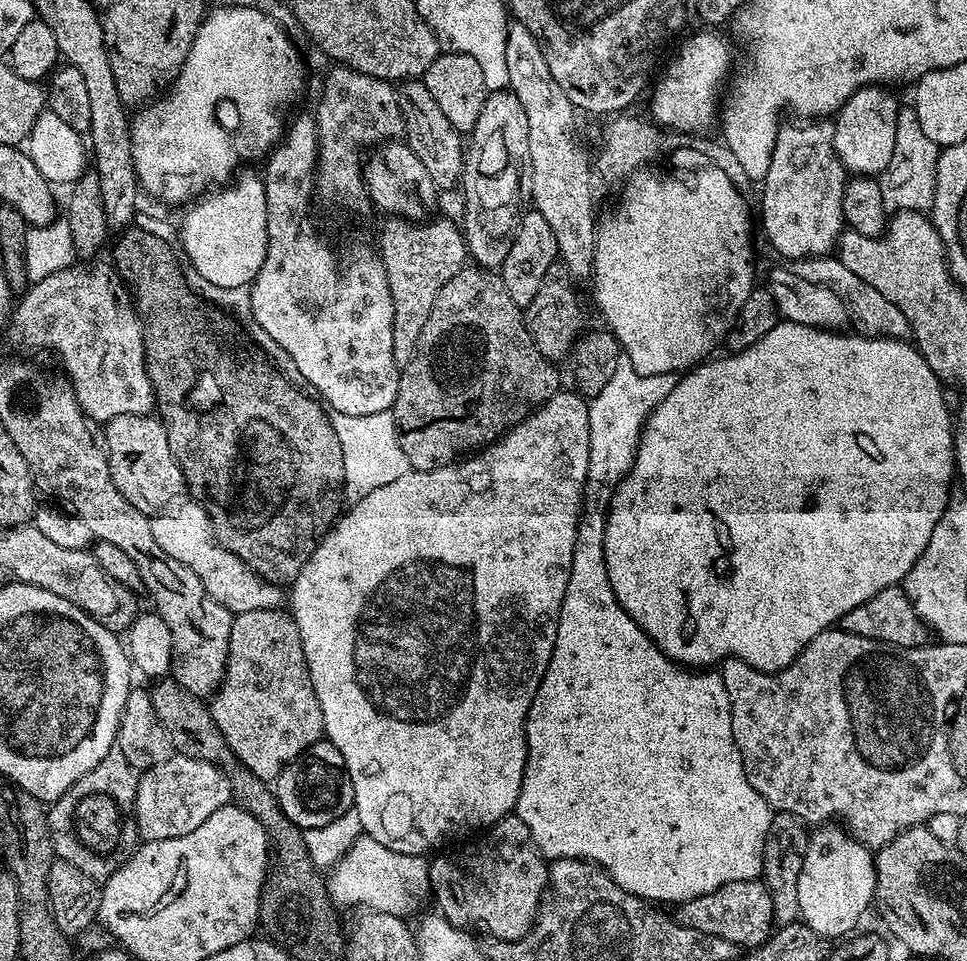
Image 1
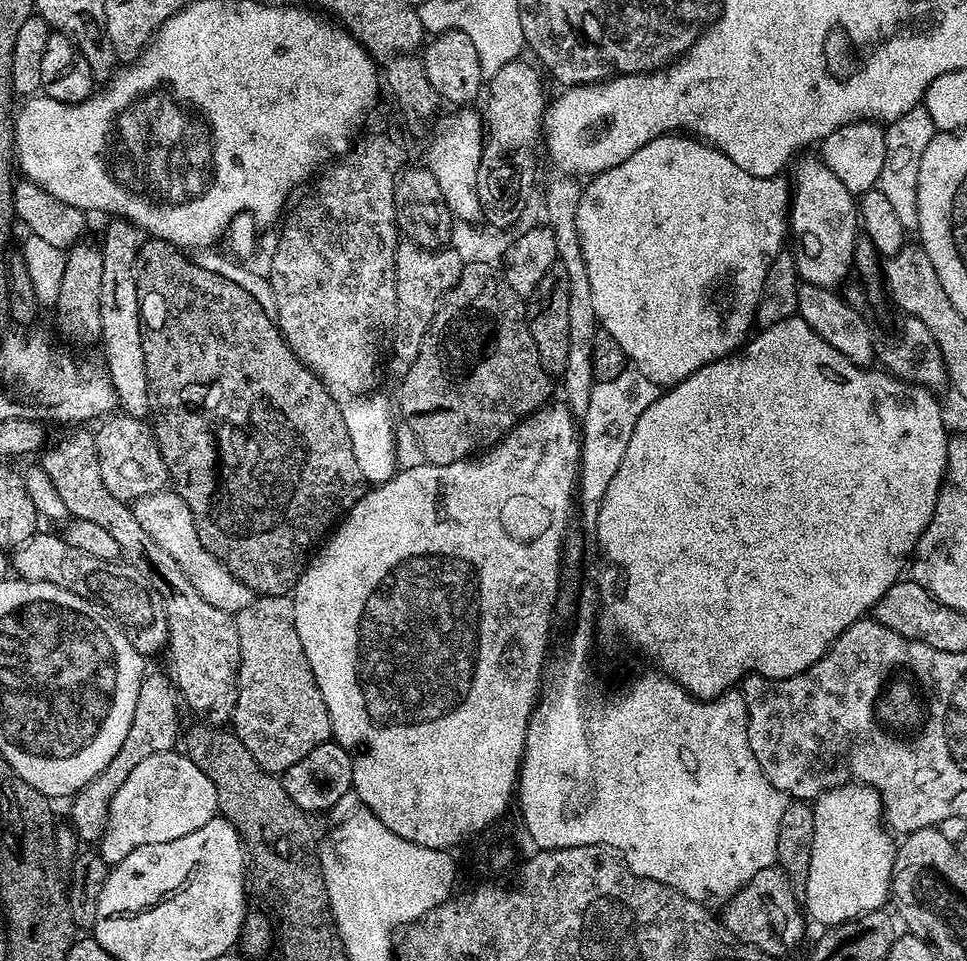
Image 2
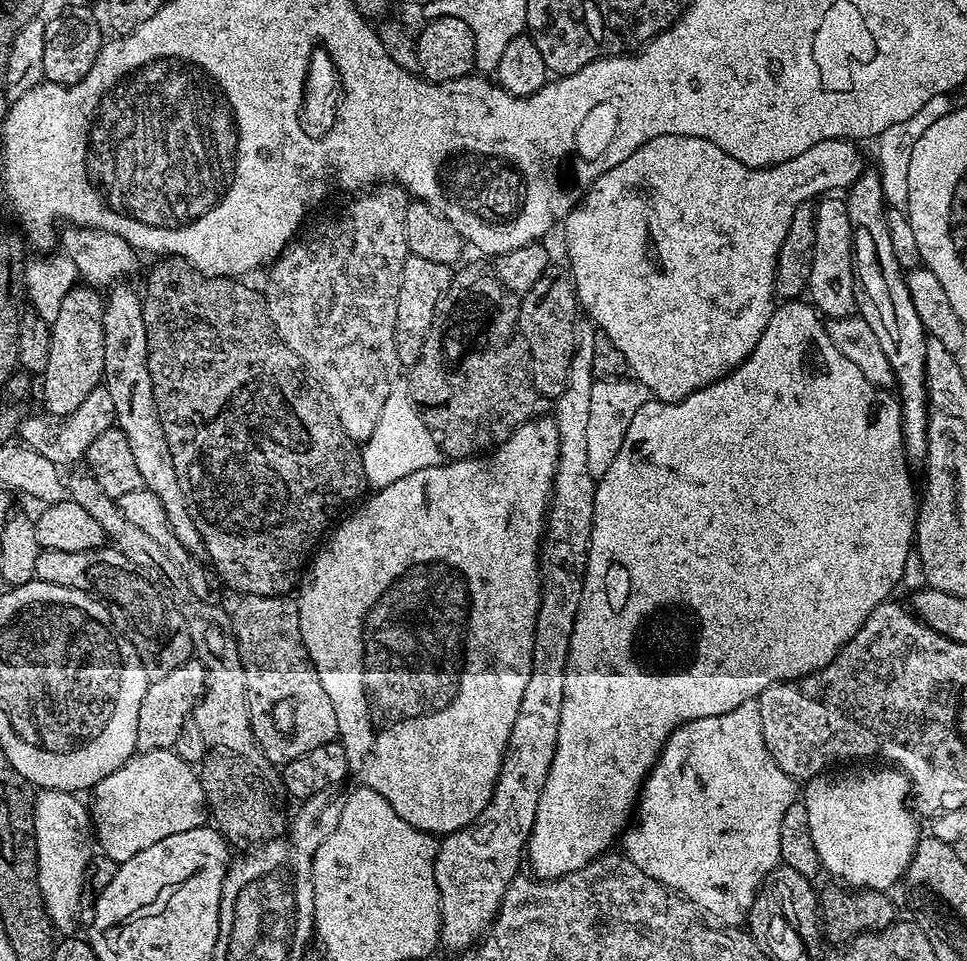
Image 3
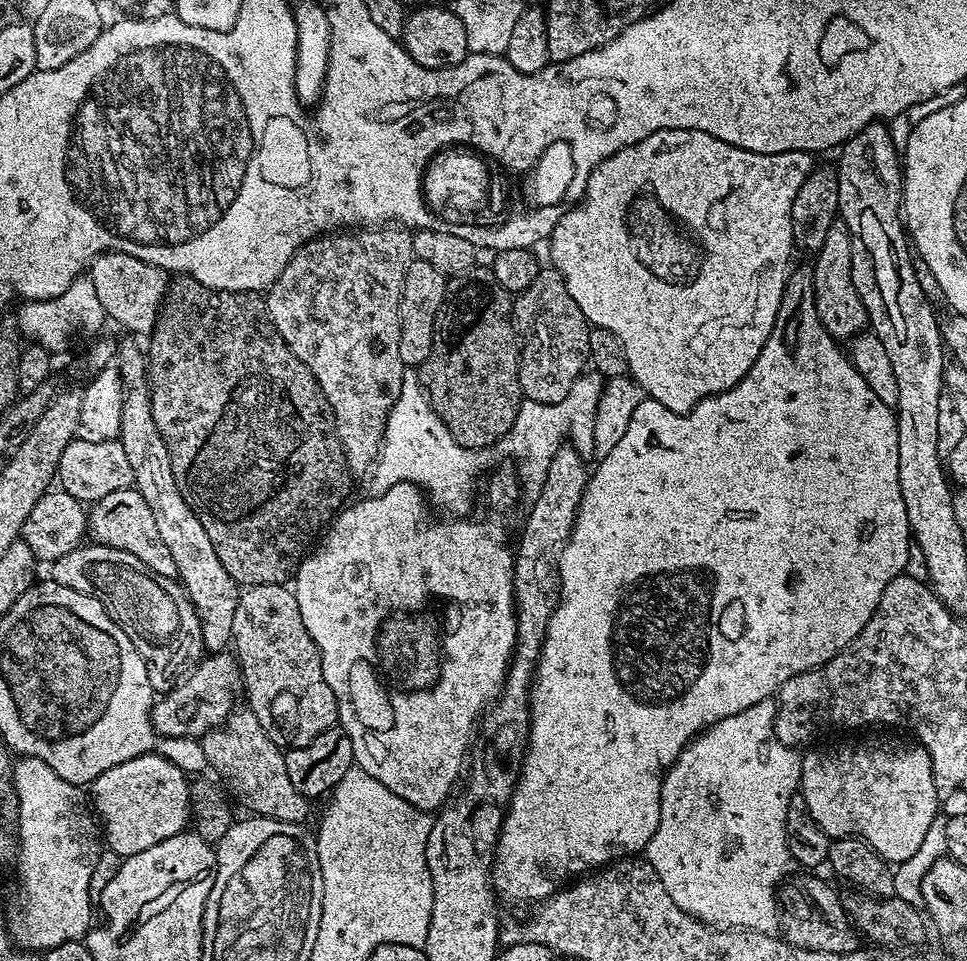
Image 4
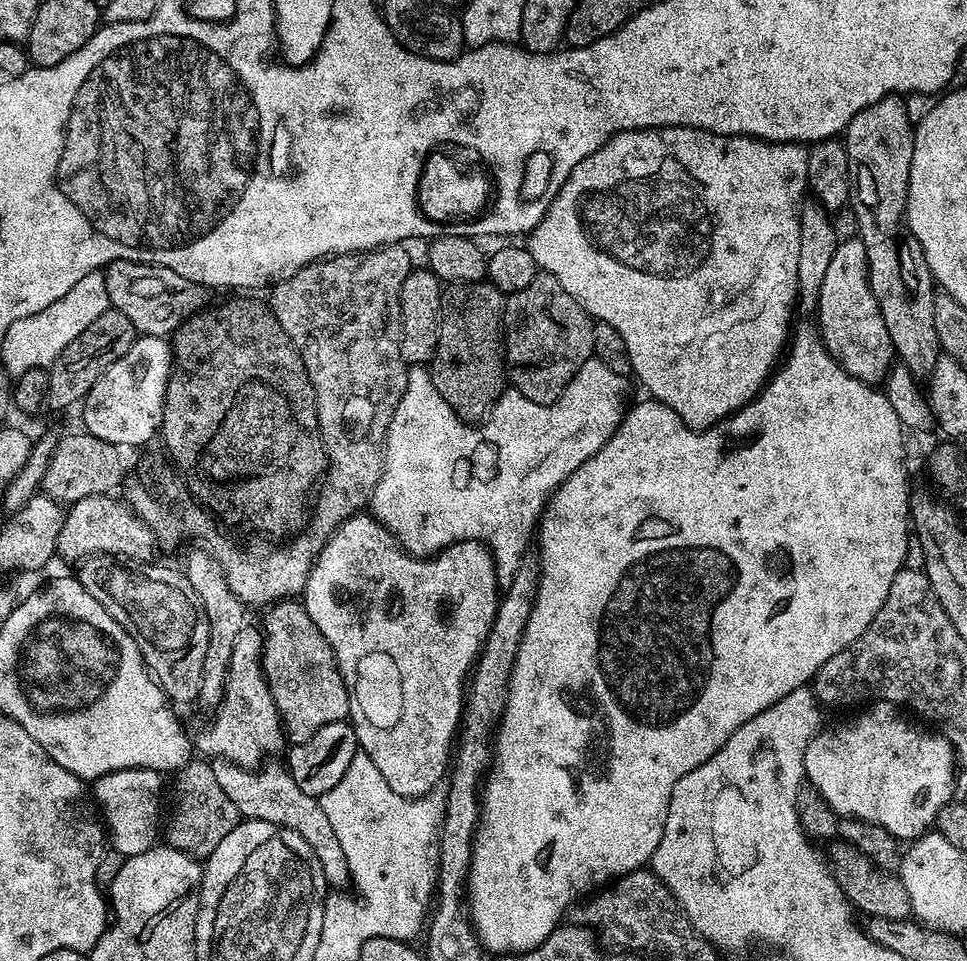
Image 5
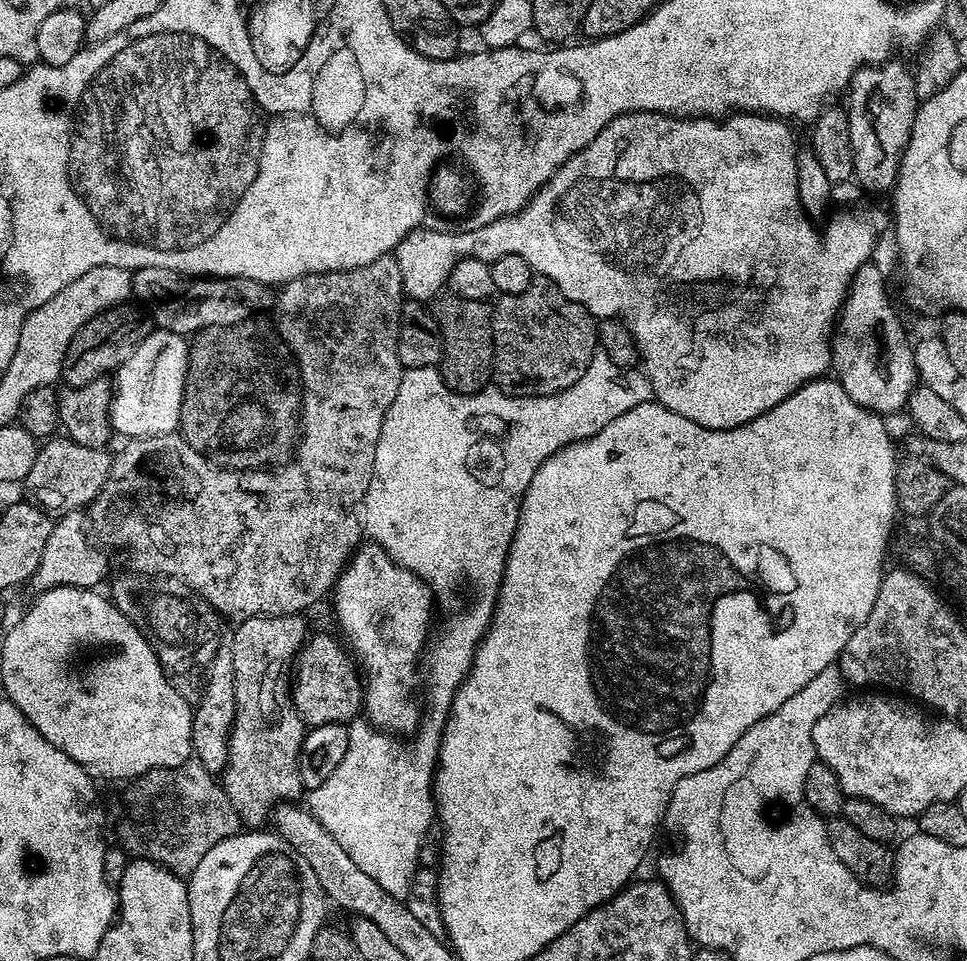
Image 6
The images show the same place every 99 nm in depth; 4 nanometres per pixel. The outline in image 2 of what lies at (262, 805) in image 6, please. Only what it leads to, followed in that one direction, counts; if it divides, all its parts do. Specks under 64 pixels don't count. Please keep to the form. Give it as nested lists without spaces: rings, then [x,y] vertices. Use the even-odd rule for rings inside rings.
[[[145,675],[142,686],[138,690],[138,706],[134,706],[134,722],[130,722],[130,730],[126,734],[126,742],[122,742],[122,747],[118,754],[94,778],[85,788],[80,789],[75,796],[71,797],[72,804],[72,821],[70,827],[81,841],[92,840],[99,841],[104,834],[104,827],[108,821],[108,807],[110,798],[130,778],[130,770],[142,762],[142,758],[150,758],[150,754],[159,752],[171,752],[178,744],[178,728],[176,732],[176,700],[178,704],[178,693],[169,677]],[[84,839],[84,840],[83,840]]]

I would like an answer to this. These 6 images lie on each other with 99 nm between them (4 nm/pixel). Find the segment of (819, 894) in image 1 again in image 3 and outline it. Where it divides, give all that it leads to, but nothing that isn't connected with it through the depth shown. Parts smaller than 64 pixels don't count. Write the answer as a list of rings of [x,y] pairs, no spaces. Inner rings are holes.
[[[895,766],[880,767],[884,768],[860,768],[857,772],[814,776],[803,785],[802,802],[806,806],[806,815],[810,817],[810,838],[814,838],[814,850],[818,850],[821,869],[849,889],[873,888],[876,892],[887,893],[892,890],[888,888],[903,881],[922,831],[916,825],[917,813],[909,804],[907,776]]]

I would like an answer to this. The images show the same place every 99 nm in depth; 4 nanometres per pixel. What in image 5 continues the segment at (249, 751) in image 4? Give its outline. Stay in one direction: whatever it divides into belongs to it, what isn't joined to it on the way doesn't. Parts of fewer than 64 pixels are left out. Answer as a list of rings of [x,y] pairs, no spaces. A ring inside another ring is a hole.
[[[216,758],[211,761],[211,766],[223,792],[234,802],[241,817],[274,822],[278,826],[302,834],[302,838],[310,842],[310,850],[314,850],[322,866],[325,885],[336,890],[343,889],[345,887],[343,884],[349,883],[348,867],[345,855],[342,854],[342,846],[338,846],[338,837],[334,835],[334,830],[330,827],[330,818],[326,818],[317,797],[302,794],[298,782],[294,782],[294,778],[288,773],[283,763],[272,763],[276,762],[265,763],[253,770],[243,768],[241,764],[232,764],[229,760]]]

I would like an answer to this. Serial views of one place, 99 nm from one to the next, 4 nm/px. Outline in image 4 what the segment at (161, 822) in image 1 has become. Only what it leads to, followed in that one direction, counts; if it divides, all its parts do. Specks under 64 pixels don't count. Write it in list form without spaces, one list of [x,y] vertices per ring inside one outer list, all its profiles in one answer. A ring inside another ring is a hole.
[[[159,754],[130,758],[130,762],[103,772],[90,785],[90,800],[107,851],[121,858],[142,854],[142,850],[150,850],[150,846],[174,838],[189,827],[192,815],[189,777]]]

